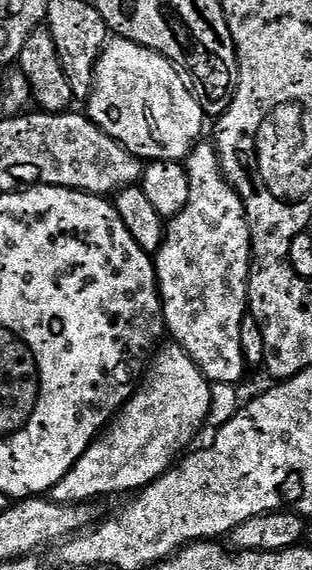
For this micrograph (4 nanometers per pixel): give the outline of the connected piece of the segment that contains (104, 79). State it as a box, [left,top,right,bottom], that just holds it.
[86,39,252,385]

